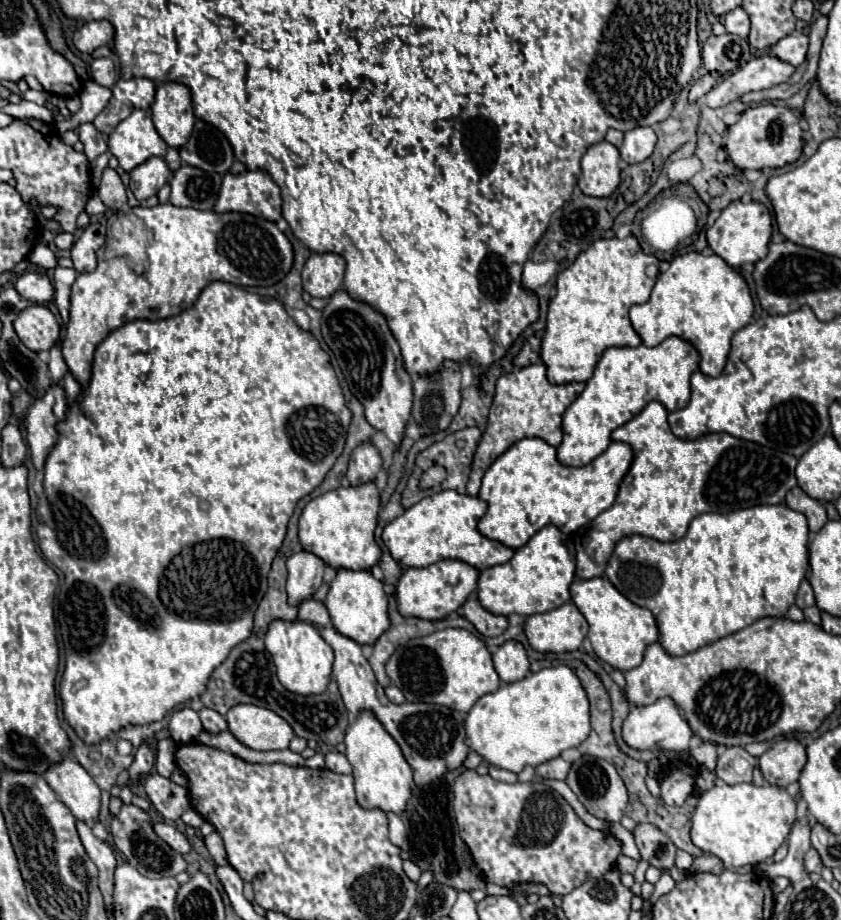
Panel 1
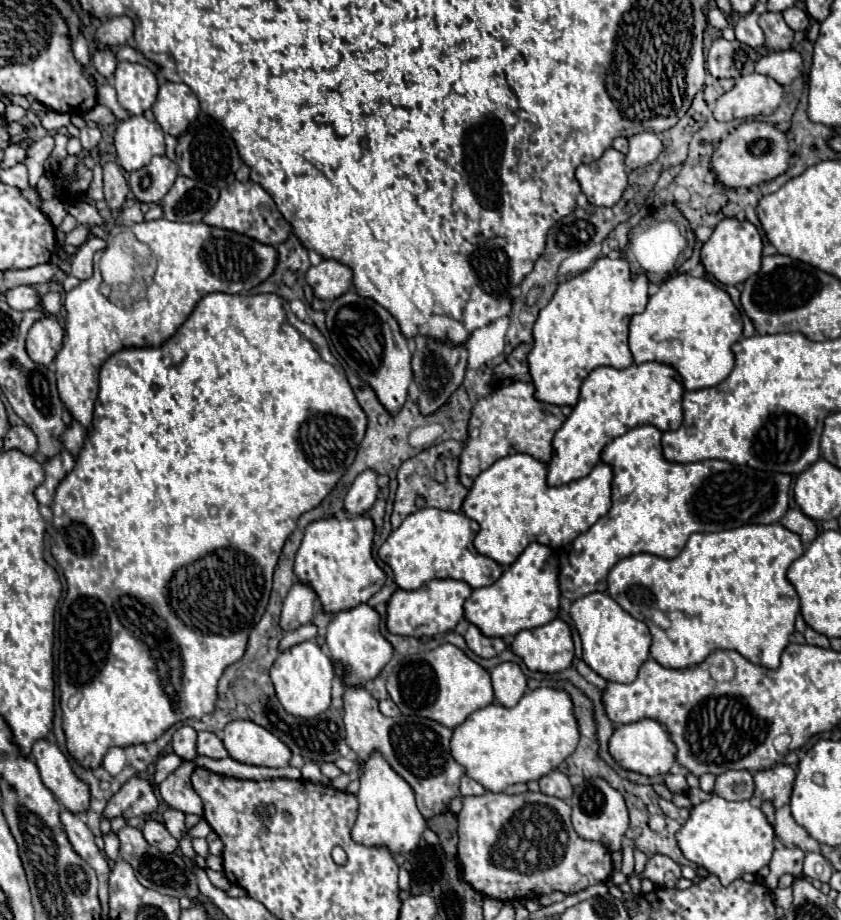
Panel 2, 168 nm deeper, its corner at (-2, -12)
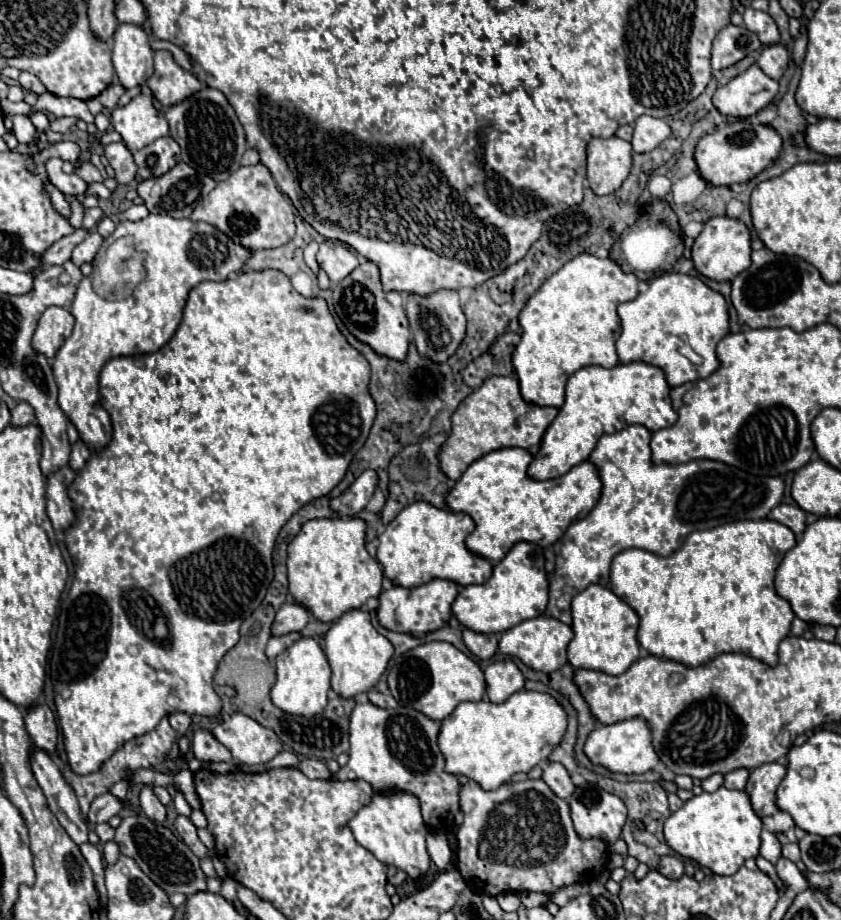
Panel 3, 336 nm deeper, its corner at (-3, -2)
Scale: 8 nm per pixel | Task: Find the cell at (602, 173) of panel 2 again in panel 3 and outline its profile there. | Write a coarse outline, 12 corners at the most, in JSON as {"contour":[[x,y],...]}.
{"contour":[[616,136],[588,144],[594,194],[616,192],[632,168],[632,146]]}

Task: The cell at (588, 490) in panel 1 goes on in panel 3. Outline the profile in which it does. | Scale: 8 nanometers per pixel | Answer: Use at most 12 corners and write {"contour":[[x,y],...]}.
{"contour":[[524,448],[472,462],[446,498],[470,552],[552,546],[598,502],[590,460],[544,482]]}

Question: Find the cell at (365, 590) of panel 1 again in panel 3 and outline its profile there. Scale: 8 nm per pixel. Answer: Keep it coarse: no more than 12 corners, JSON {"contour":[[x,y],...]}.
{"contour":[[370,614],[330,624],[324,652],[332,690],[354,698],[376,686],[394,654]]}

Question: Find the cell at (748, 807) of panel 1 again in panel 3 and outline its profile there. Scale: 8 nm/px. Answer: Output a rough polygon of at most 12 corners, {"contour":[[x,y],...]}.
{"contour":[[744,790],[694,796],[664,822],[670,848],[720,876],[758,856]]}

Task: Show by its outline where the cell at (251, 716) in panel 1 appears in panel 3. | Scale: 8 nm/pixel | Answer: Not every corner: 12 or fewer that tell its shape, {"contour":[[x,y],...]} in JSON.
{"contour":[[242,712],[212,734],[242,764],[282,750],[274,730]]}

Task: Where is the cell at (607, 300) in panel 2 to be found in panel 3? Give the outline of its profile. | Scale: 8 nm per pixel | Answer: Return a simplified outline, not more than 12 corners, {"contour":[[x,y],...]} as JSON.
{"contour":[[580,254],[520,312],[524,400],[560,408],[590,364],[614,368],[616,306],[640,280]]}

